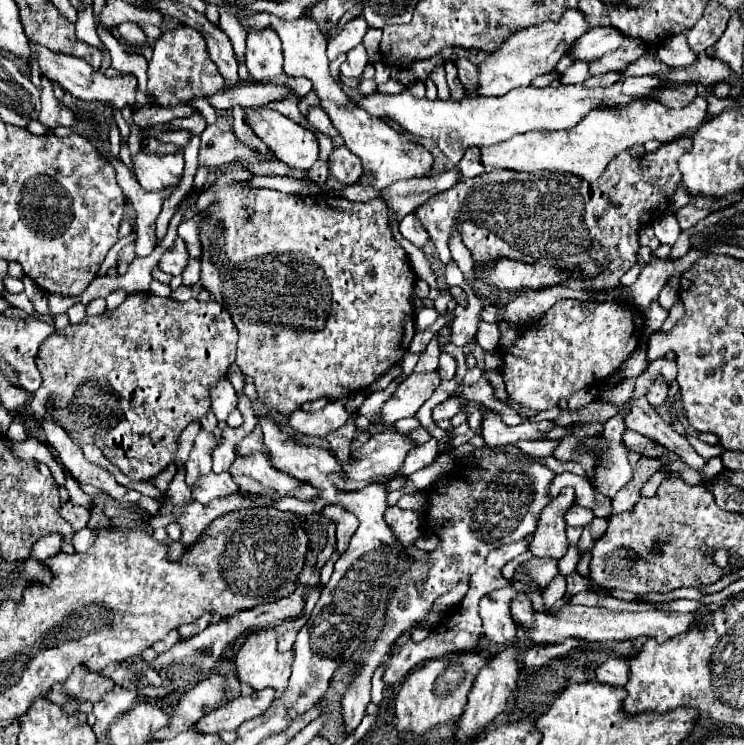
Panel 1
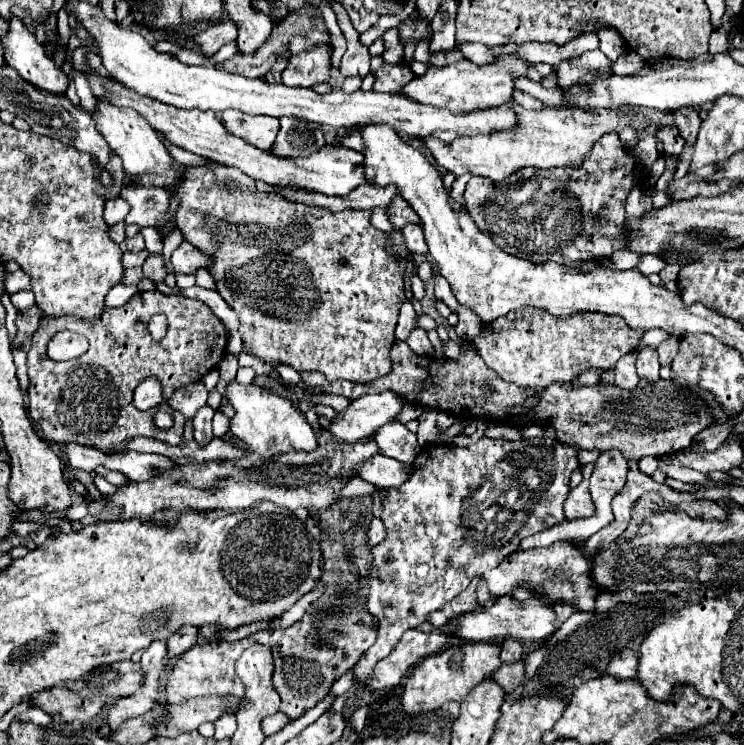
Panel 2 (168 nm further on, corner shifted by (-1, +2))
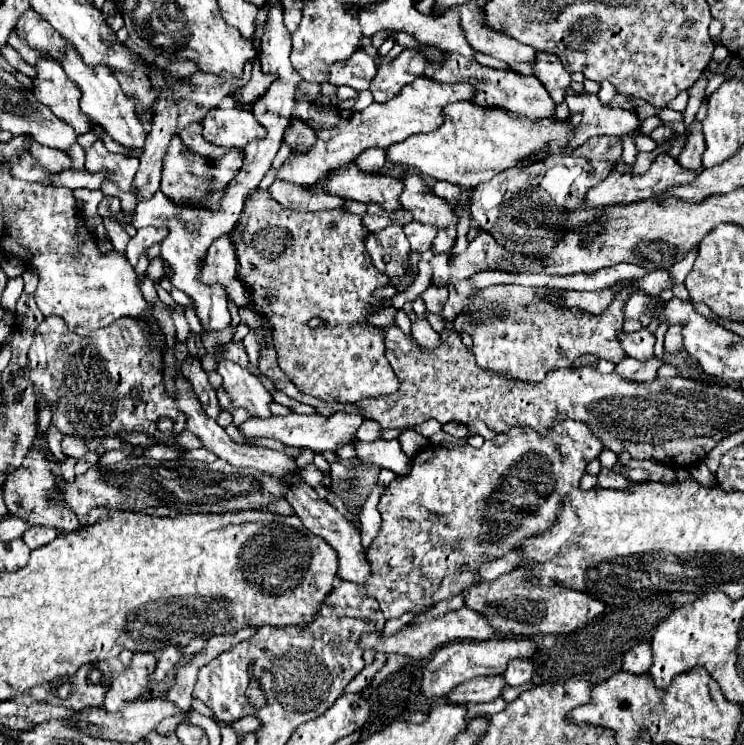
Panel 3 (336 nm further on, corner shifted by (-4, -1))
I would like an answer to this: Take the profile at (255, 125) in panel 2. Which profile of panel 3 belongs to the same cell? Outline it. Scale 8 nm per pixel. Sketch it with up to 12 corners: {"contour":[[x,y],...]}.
{"contour":[[210,109],[204,139],[246,147],[264,127],[246,109]]}

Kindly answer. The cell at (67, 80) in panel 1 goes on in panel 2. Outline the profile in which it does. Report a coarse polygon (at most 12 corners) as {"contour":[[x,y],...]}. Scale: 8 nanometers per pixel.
{"contour":[[95,72],[95,98],[133,108],[171,144],[269,184],[345,196],[363,154],[325,144],[269,156],[229,136],[215,112],[173,108]]}

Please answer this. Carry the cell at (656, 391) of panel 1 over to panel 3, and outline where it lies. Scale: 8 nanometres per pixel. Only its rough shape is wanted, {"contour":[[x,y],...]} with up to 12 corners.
{"contour":[[646,327],[622,331],[626,355],[646,361],[654,357],[654,335]]}

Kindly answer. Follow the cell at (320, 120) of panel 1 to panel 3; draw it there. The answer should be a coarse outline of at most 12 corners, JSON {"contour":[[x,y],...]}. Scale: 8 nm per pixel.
{"contour":[[366,149],[356,165],[360,171],[384,167],[382,149]]}

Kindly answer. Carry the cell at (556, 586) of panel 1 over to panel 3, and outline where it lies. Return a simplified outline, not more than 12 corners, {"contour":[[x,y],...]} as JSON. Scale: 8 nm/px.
{"contour":[[532,661],[508,665],[504,679],[508,685],[528,683],[534,673]]}

